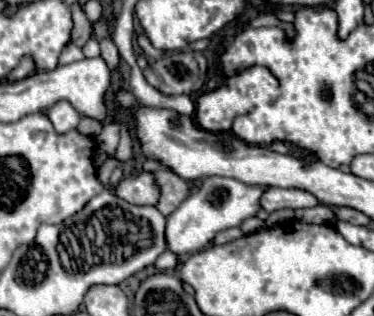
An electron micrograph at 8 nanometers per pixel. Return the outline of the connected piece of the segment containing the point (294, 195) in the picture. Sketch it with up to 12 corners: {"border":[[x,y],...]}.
{"border":[[269,188],[261,208],[313,208],[319,200],[307,190]]}

